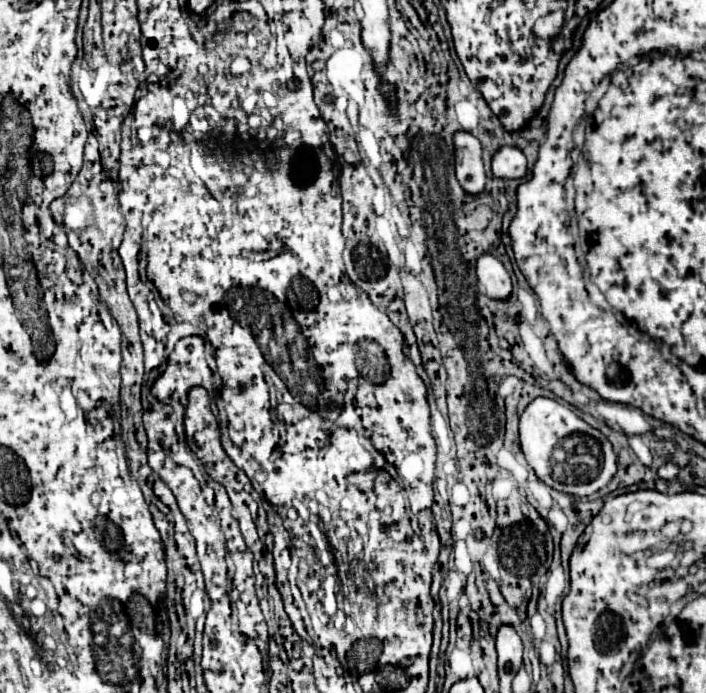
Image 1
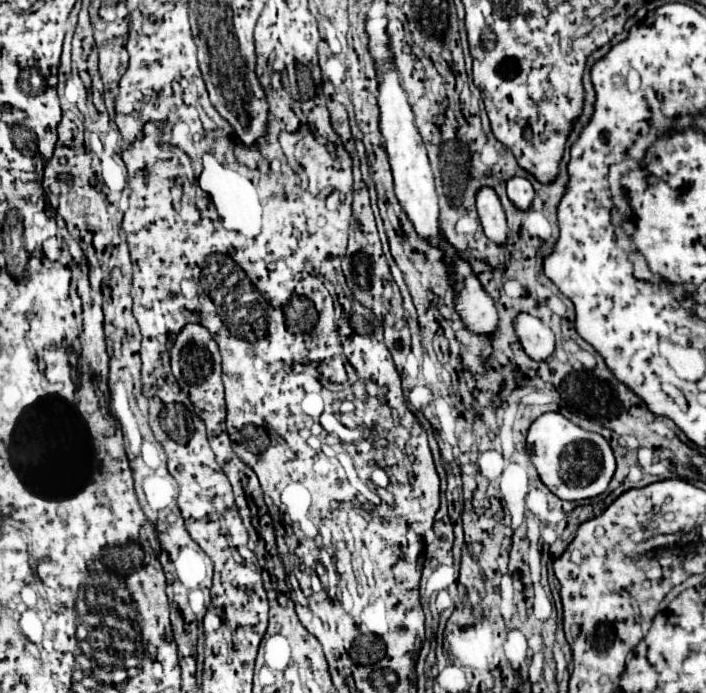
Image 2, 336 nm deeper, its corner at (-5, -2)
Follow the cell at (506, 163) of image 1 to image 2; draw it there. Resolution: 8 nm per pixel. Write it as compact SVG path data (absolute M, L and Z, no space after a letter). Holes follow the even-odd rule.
M513 176L509 178L507 182L507 196L509 200L519 208L519 210L527 210L533 202L533 196L535 196L535 190L531 186L531 182L523 176Z

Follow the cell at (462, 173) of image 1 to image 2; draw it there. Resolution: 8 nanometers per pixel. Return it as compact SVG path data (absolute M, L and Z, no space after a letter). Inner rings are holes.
M481 186L477 192L477 212L481 226L487 234L497 244L503 244L507 238L507 222L505 222L505 212L501 208L501 202L491 186Z

